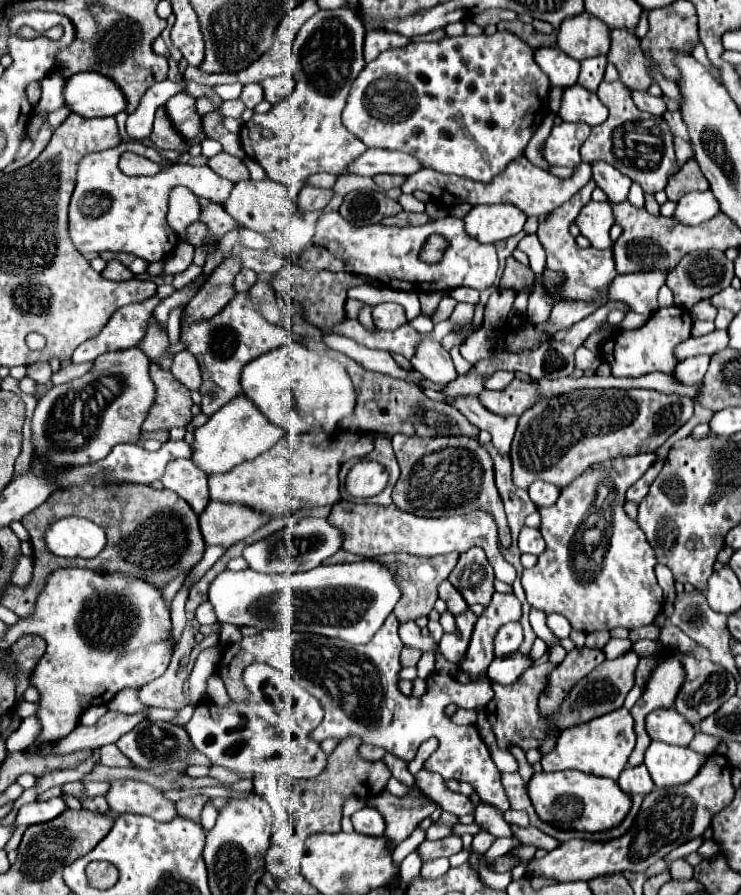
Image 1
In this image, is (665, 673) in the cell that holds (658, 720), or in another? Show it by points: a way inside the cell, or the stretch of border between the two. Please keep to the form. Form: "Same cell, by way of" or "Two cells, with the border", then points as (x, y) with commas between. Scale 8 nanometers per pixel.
Two cells, with the border (651, 741), (648, 733), (645, 733), (646, 716), (654, 710), (674, 707)

